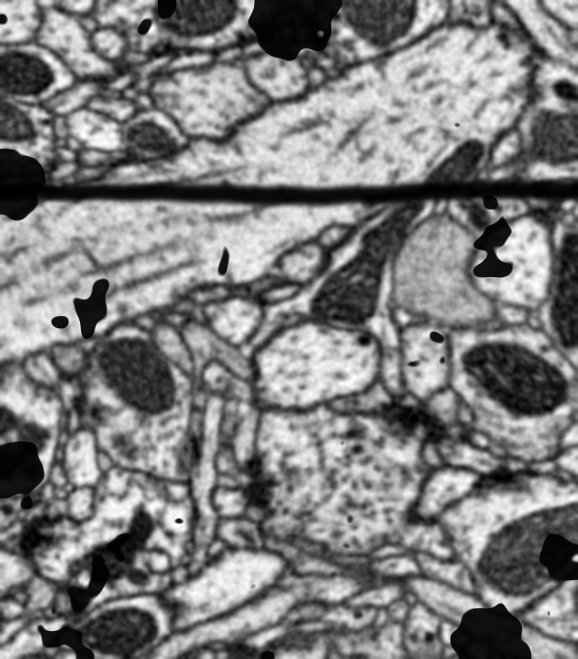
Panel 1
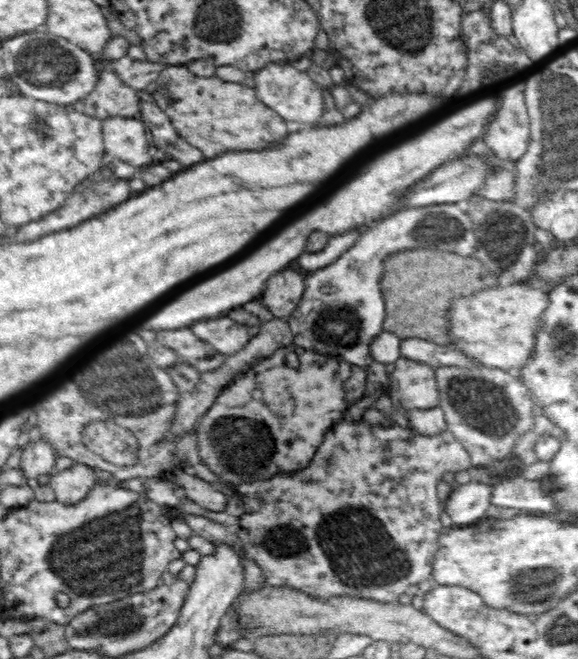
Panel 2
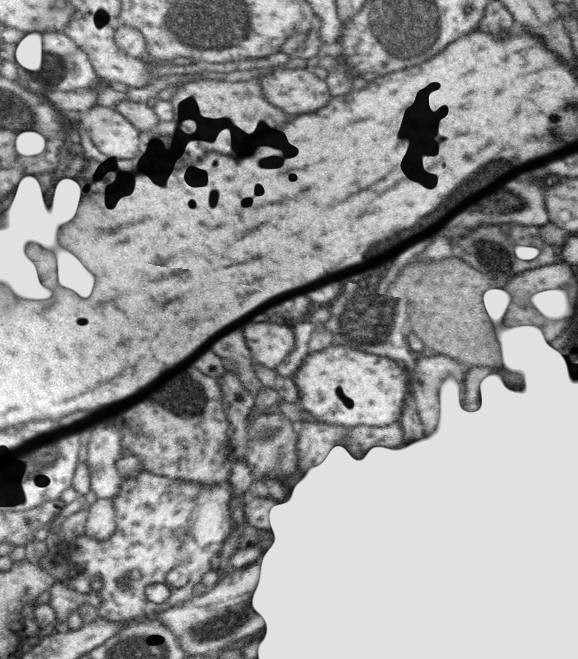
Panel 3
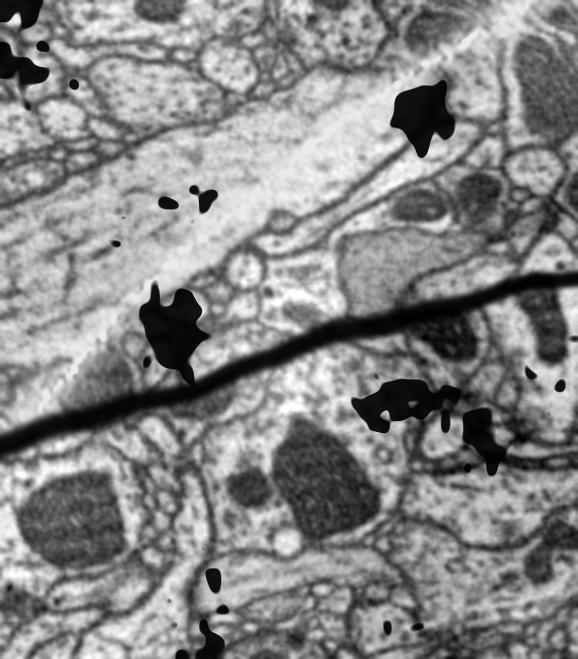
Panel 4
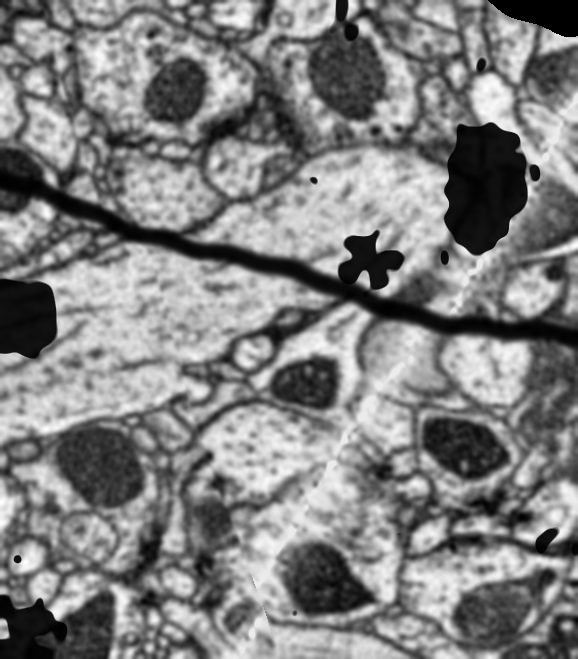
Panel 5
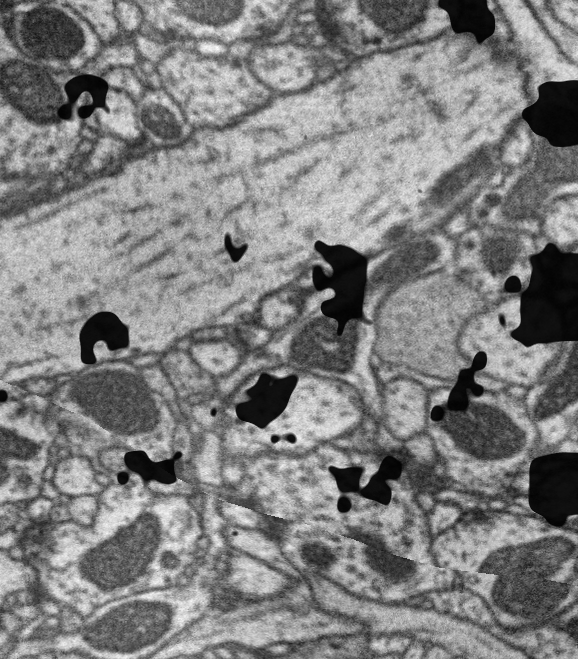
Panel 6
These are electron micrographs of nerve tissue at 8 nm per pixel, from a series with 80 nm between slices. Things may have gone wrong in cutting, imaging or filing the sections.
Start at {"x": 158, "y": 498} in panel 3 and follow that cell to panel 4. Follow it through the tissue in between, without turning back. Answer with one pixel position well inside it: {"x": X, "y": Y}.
{"x": 58, "y": 519}

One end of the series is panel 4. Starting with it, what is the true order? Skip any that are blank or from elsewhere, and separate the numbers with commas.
4, 2, 5, 6, 1, 3

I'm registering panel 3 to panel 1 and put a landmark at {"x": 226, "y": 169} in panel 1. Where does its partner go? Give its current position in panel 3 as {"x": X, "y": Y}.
{"x": 238, "y": 183}

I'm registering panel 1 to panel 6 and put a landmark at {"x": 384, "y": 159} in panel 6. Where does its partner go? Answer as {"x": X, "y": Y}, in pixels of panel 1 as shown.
{"x": 383, "y": 163}

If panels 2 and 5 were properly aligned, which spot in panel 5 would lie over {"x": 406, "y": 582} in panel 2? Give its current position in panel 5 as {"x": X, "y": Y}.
{"x": 366, "y": 611}

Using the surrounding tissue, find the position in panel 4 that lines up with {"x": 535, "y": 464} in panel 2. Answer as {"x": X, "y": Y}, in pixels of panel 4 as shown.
{"x": 503, "y": 404}

